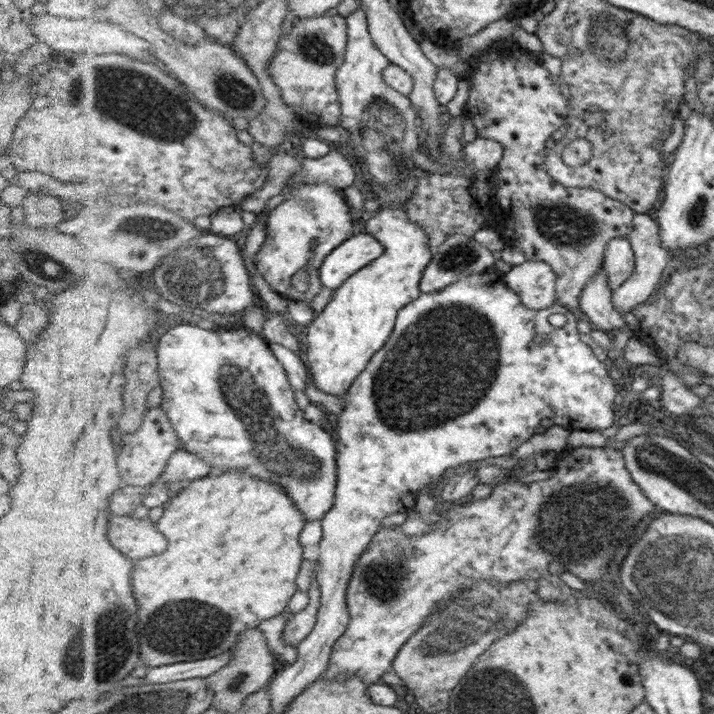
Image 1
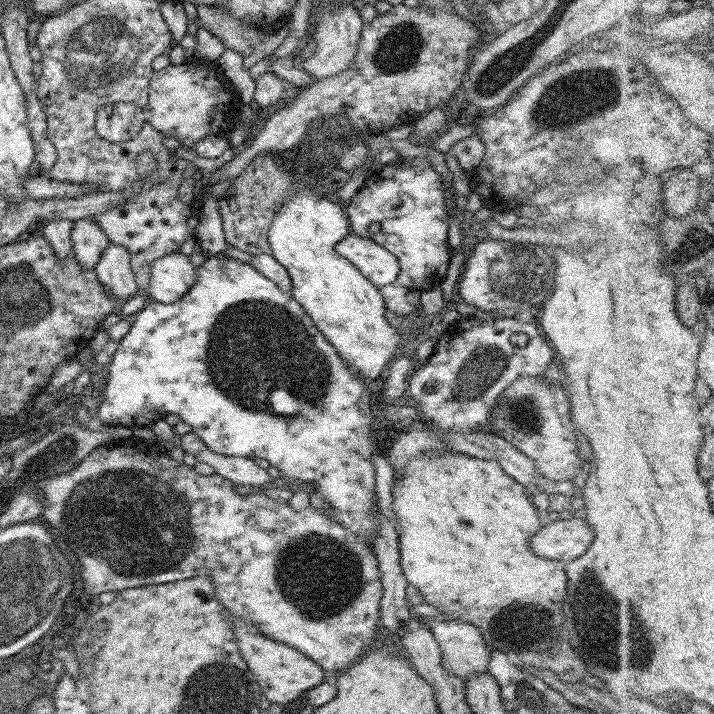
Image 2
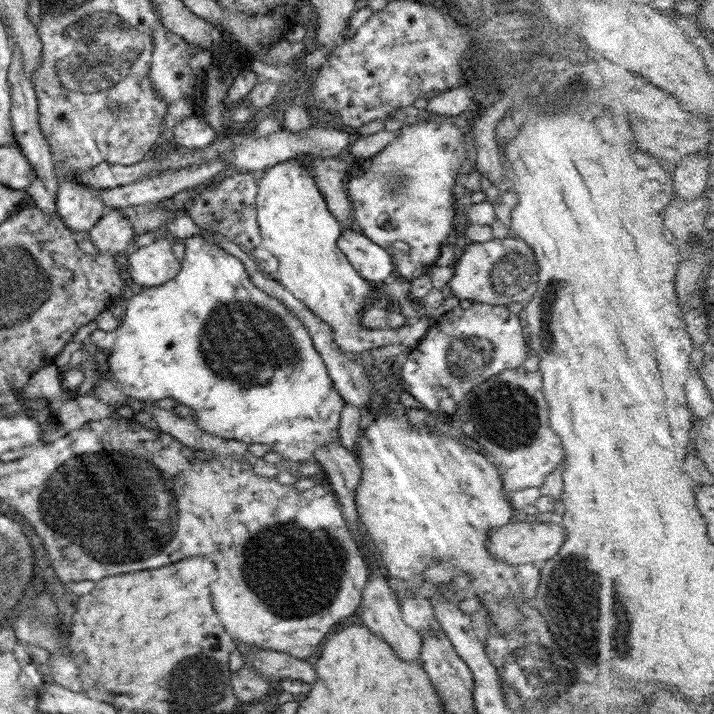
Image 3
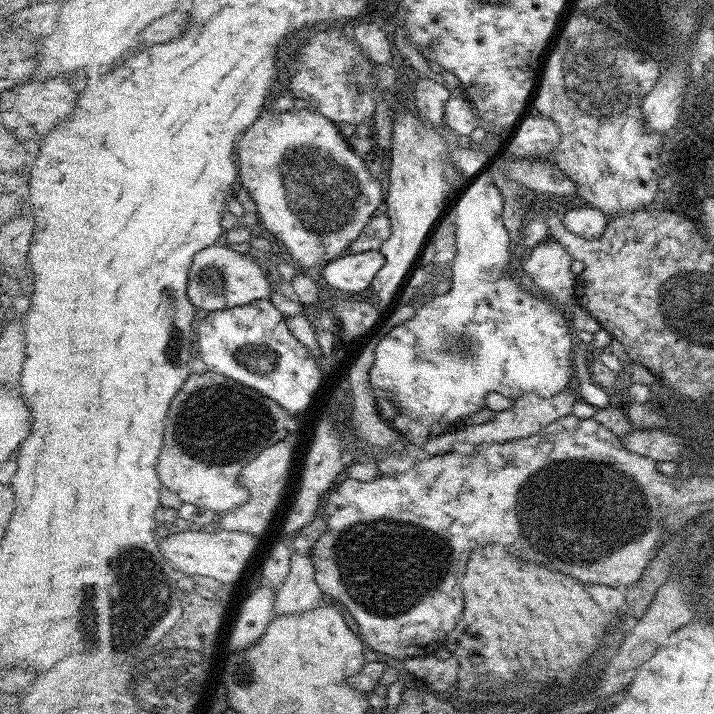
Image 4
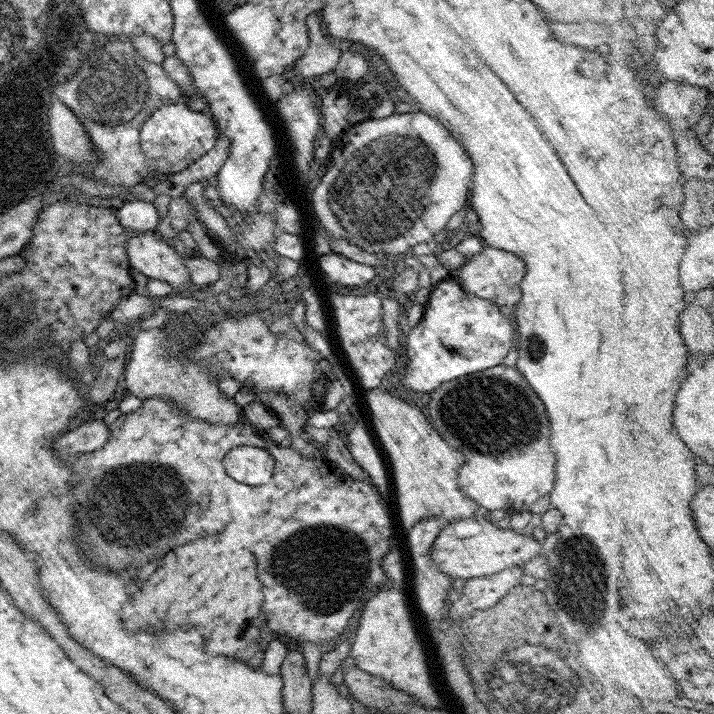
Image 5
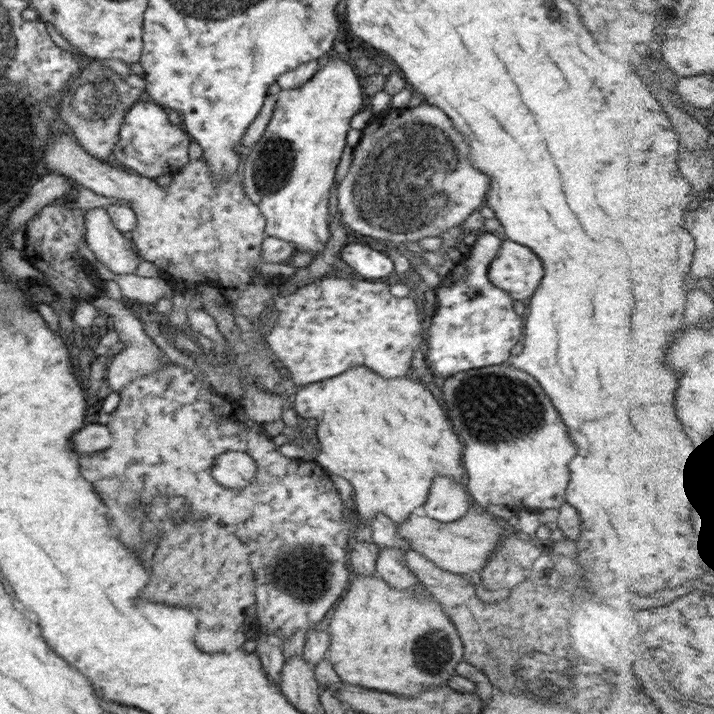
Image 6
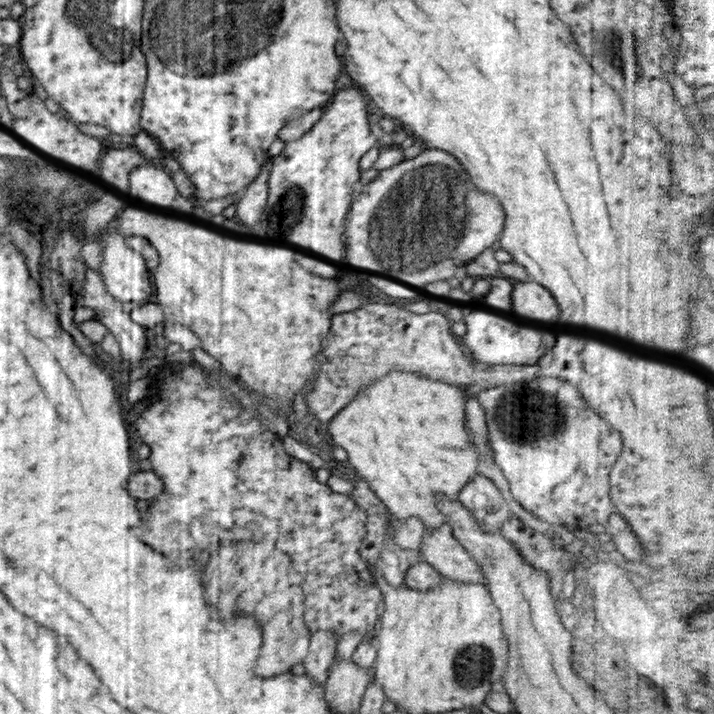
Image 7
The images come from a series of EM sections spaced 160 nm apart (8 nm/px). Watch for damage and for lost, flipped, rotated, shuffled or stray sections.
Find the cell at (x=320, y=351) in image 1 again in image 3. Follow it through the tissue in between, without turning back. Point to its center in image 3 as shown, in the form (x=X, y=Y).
(x=293, y=219)

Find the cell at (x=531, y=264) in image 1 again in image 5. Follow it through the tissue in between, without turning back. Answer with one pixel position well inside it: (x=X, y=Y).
(x=146, y=252)

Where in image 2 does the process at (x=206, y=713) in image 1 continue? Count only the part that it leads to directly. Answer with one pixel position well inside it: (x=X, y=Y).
(x=482, y=693)

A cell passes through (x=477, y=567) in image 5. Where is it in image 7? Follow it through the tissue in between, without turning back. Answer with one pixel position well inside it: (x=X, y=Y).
(x=440, y=549)

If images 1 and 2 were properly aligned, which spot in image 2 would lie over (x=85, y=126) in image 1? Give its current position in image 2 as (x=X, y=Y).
(x=628, y=126)

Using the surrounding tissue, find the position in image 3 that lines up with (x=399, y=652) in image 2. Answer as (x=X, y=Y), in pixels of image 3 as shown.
(x=379, y=647)

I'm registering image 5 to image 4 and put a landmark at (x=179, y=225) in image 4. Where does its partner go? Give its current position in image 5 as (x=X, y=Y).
(x=531, y=225)

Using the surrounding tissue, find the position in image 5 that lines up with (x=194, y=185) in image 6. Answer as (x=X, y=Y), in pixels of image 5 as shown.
(x=215, y=177)

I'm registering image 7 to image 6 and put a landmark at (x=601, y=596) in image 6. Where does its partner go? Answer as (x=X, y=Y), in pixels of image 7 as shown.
(x=647, y=611)

